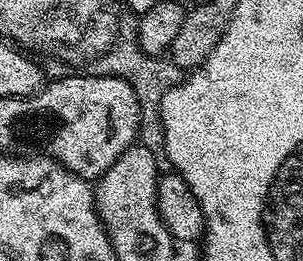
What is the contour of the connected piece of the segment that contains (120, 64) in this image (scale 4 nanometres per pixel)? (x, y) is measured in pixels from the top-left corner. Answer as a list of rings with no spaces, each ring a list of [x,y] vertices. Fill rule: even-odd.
[[[136,37],[133,40],[133,46],[121,46],[121,50],[113,50],[113,54],[109,54],[109,58],[101,58],[101,62],[97,62],[97,70],[101,70],[101,78],[125,78],[131,82],[142,110],[138,143],[147,148],[156,158],[162,157],[165,152],[165,133],[162,130],[160,113],[158,112],[161,95],[177,83],[177,69],[172,55],[173,43],[173,41],[166,43],[161,50],[145,55],[141,52],[141,46],[138,44],[138,38]]]

